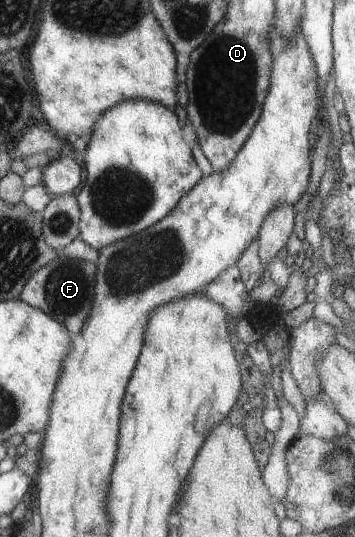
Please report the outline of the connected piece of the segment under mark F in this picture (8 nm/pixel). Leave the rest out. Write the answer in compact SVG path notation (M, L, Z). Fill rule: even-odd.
M81 259L53 260L29 276L18 299L58 321L70 335L77 335L91 309L94 278L94 263Z

